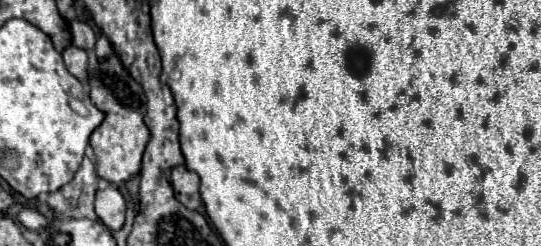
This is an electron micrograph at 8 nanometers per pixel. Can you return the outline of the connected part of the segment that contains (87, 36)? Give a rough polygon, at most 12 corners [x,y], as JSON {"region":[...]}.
{"region":[[71,22],[73,44],[93,48],[95,32],[87,22]]}

